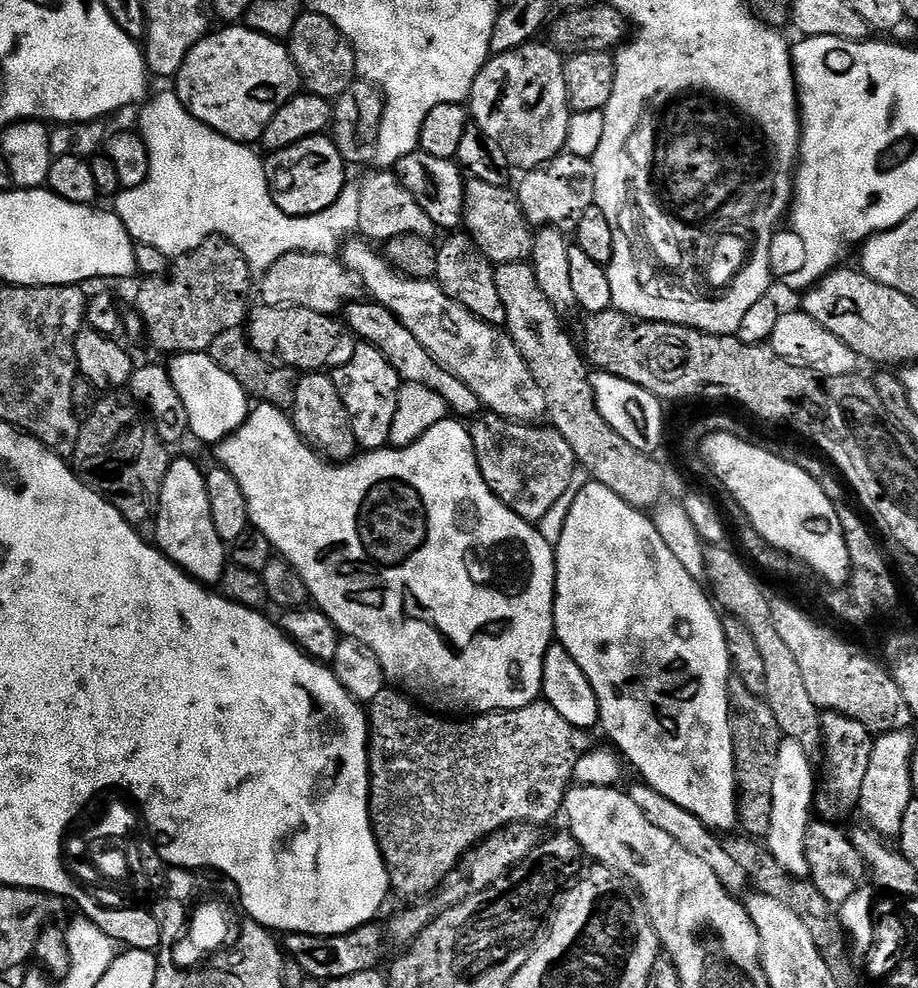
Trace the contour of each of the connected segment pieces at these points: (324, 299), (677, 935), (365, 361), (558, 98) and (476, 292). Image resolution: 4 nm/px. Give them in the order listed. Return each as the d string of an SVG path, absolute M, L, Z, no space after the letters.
M309 252L288 254L269 269L262 280L264 285L260 288L260 300L266 307L305 307L320 315L335 317L343 313L346 306L355 305L362 296L360 279L344 267L336 256L319 256Z
M569 787L568 793L564 795L563 815L568 815L567 831L577 840L585 857L593 856L597 865L612 868L615 872L626 877L638 889L640 896L648 907L648 913L652 919L654 930L660 939L660 946L665 957L670 955L670 948L674 948L674 942L688 936L690 930L698 928L704 922L710 922L716 926L724 926L724 934L734 934L734 954L744 964L752 964L754 956L760 956L760 935L755 926L750 926L751 918L745 905L733 893L727 892L718 882L718 874L685 850L658 826L653 826L646 819L646 814L634 806L631 795L627 791L619 792L619 787Z
M360 342L354 350L354 358L348 365L335 369L331 378L338 386L338 394L350 414L357 445L370 452L389 447L390 426L394 426L394 414L398 414L398 394L402 383L394 366L390 366L390 362L386 362L374 346Z
M540 43L523 44L514 52L493 55L472 87L471 119L498 146L513 169L543 168L568 146L574 109L564 73L566 60L551 43Z
M452 234L448 241L439 245L436 261L435 283L439 284L454 302L458 302L470 314L474 314L479 320L497 326L506 325L506 306L502 306L502 298L498 298L498 286L496 285L496 270L491 260L487 260L478 250L478 246L467 234Z

